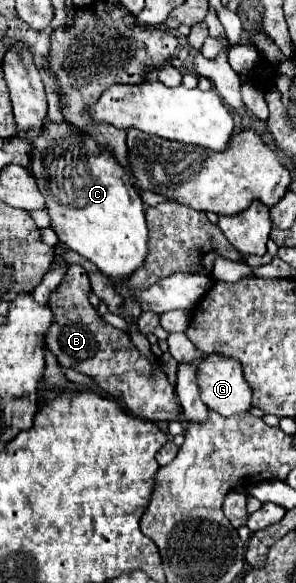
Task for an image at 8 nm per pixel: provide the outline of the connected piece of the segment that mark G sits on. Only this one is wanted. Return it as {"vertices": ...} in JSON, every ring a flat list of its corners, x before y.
{"vertices":[[218,353,208,355,200,365,200,395,202,401,224,417,248,413,252,407,252,387,246,381,236,359]]}

